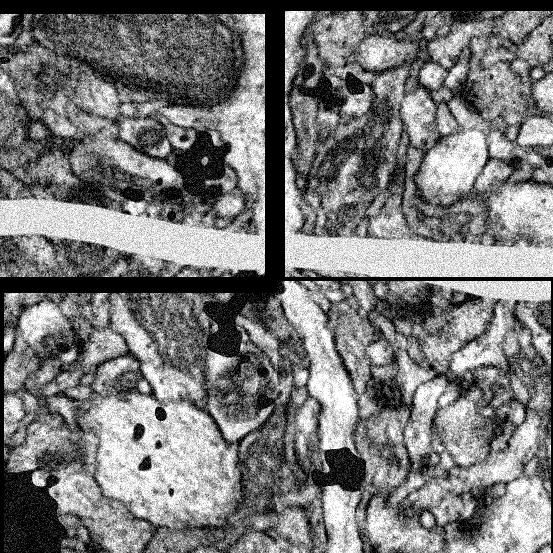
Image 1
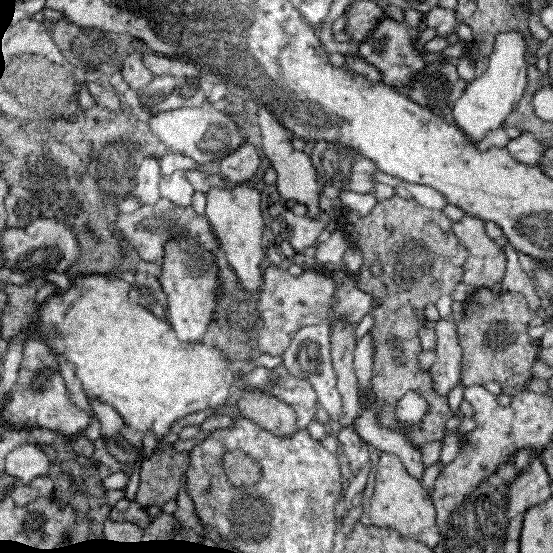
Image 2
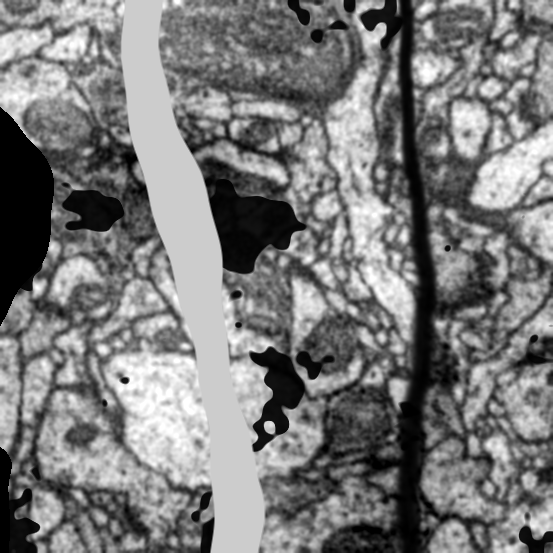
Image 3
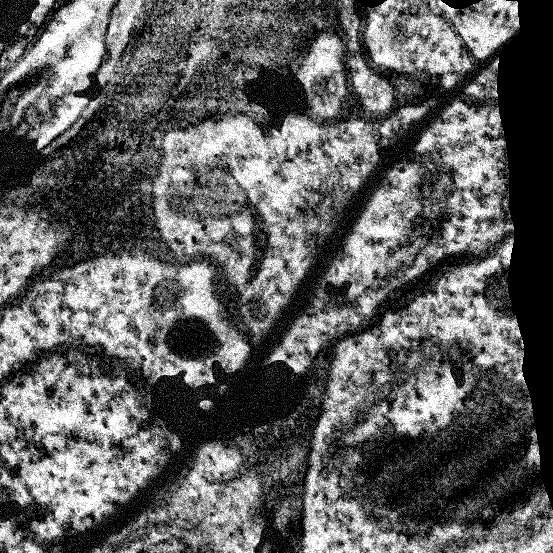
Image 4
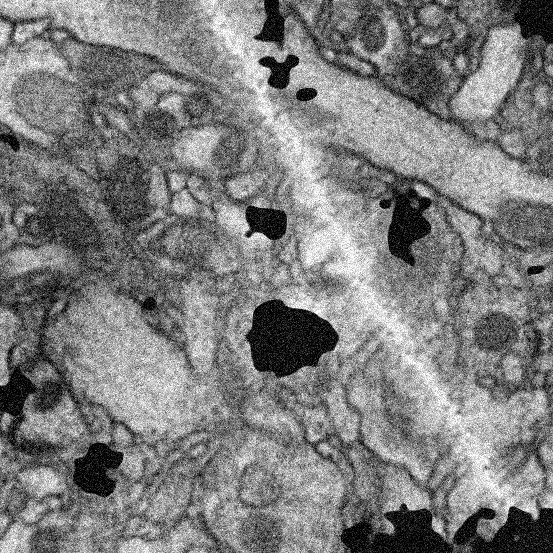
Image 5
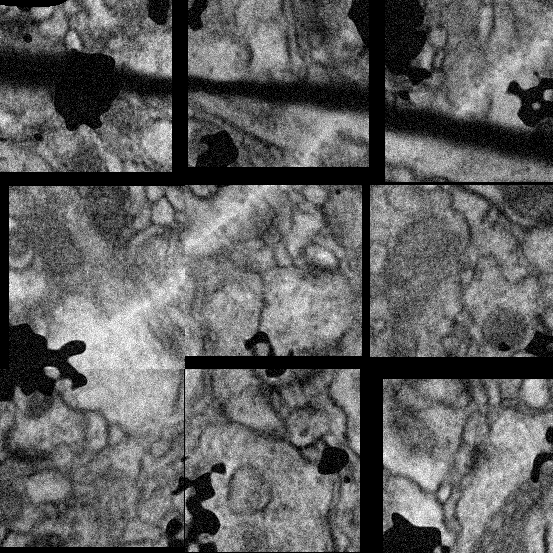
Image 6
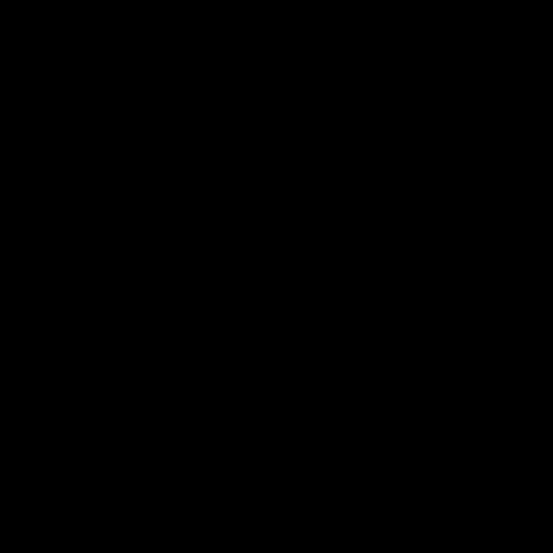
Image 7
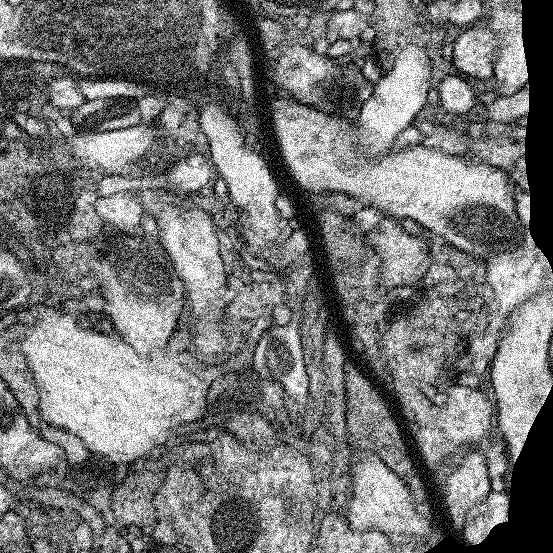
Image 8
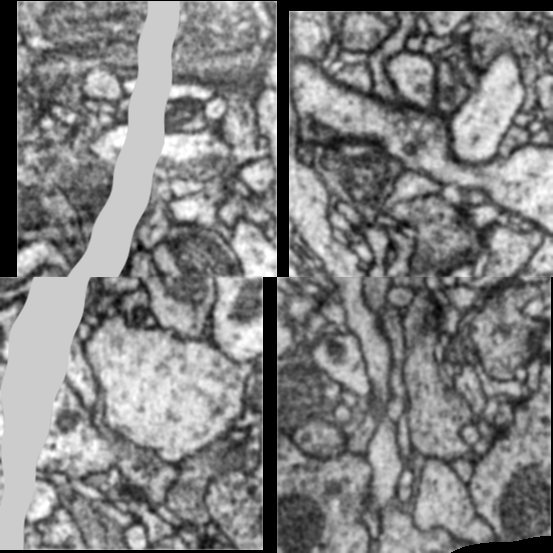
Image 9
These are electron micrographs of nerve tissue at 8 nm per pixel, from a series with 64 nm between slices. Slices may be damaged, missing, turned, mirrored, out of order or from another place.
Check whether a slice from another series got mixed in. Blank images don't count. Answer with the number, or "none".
4

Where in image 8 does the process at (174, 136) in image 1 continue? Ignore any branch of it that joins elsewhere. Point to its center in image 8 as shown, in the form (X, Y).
(149, 105)

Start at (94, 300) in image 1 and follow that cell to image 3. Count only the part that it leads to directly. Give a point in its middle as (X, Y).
(142, 257)

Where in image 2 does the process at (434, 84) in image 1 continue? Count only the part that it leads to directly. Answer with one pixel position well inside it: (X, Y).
(438, 44)

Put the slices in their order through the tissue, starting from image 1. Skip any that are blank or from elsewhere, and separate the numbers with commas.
1, 3, 9, 8, 2, 5, 6

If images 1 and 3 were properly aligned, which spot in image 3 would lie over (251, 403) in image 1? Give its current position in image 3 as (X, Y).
(337, 366)

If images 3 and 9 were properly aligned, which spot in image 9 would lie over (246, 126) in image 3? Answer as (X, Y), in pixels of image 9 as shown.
(171, 108)

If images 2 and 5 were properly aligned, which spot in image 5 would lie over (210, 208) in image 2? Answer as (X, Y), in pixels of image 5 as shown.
(219, 225)

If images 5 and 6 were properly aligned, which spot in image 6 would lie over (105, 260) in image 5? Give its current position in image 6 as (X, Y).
(85, 281)

